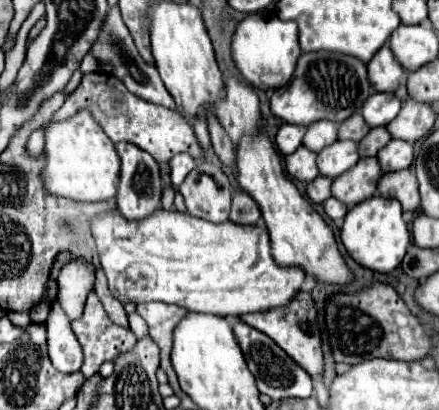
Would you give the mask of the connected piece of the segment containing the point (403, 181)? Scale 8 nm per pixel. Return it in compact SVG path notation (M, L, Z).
M410 169L382 175L382 179L378 183L378 191L382 197L398 199L402 203L404 211L416 211L420 207L416 175Z

